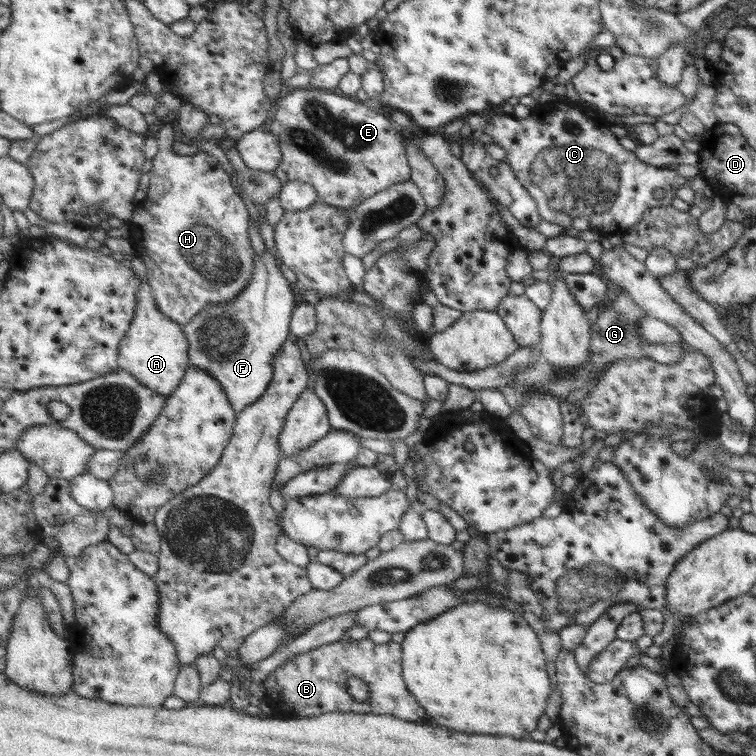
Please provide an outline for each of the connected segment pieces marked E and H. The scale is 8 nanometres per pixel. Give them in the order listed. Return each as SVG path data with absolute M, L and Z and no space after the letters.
M299 88L285 91L277 106L274 119L267 127L282 147L283 160L274 173L283 184L293 180L308 182L318 190L320 202L355 209L367 198L411 179L412 168L403 136L399 136L396 123L387 113L371 102L358 101L339 91Z
M164 124L157 135L159 151L153 159L153 169L145 187L145 191L149 191L149 196L146 196L149 206L145 208L153 216L149 222L151 230L159 224L157 232L153 234L157 240L145 240L145 244L155 246L151 250L155 250L159 256L141 258L147 267L148 283L154 290L159 310L171 320L186 325L207 305L232 301L242 292L251 282L257 252L250 237L249 212L229 174L211 154L203 151L189 156L177 154L171 149L171 142L170 125Z

